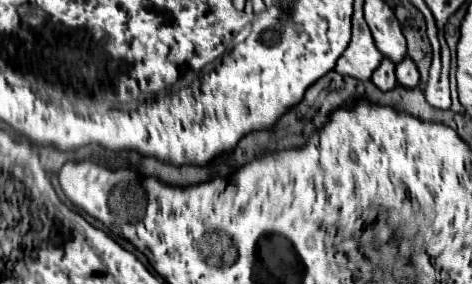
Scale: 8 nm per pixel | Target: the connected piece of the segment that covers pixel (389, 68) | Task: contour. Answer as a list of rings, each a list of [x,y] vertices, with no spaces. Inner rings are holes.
[[[385,58],[385,60],[381,62],[381,66],[373,72],[371,82],[373,82],[377,88],[381,88],[383,92],[393,90],[393,88],[397,86],[397,80],[395,80],[395,66]]]

